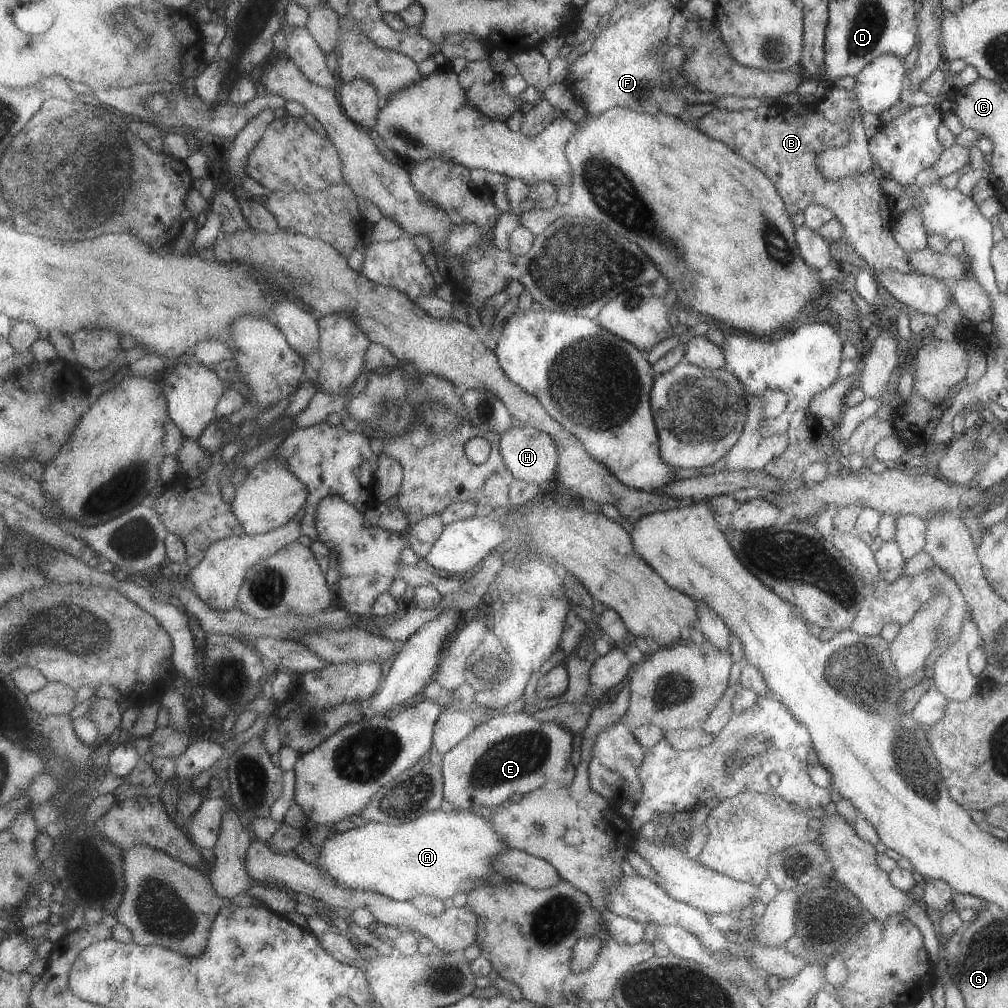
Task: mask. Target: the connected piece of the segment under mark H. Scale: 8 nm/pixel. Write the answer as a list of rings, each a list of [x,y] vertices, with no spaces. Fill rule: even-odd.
[[[523,425],[522,427],[507,428],[500,436],[500,452],[506,465],[507,475],[510,478],[543,484],[557,475],[559,451],[556,440],[547,432],[538,430],[533,426]]]

